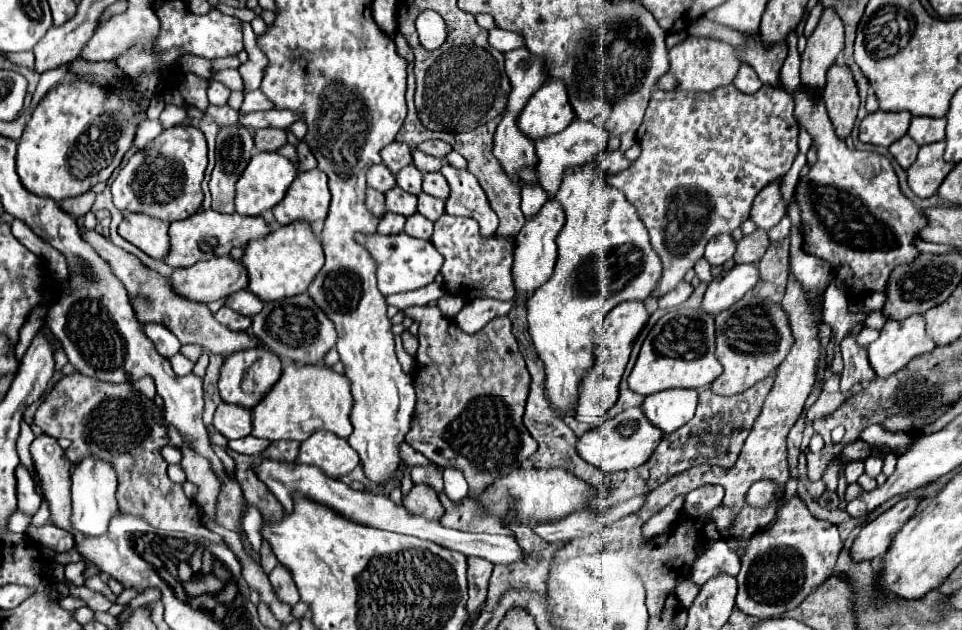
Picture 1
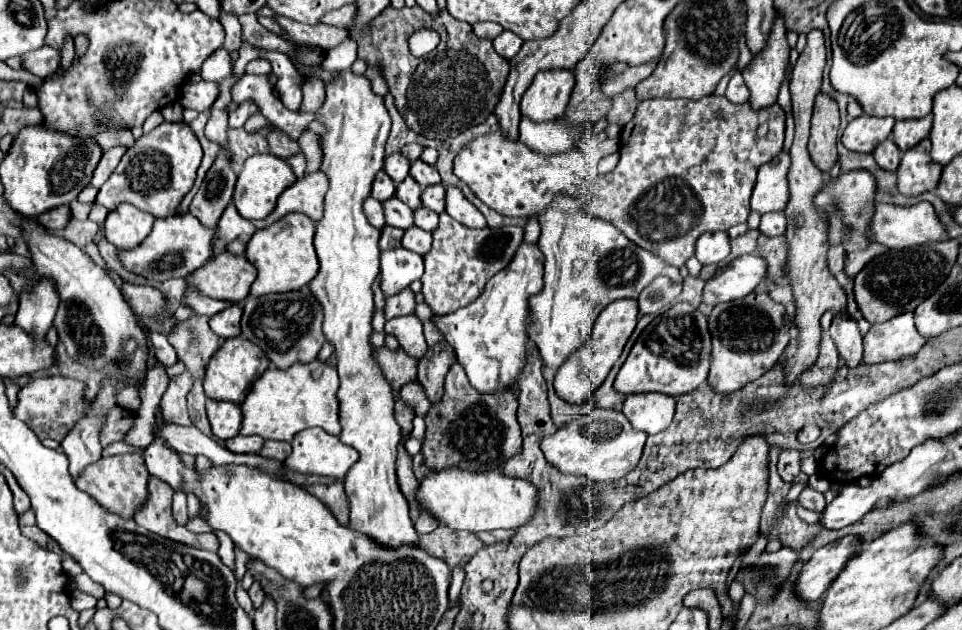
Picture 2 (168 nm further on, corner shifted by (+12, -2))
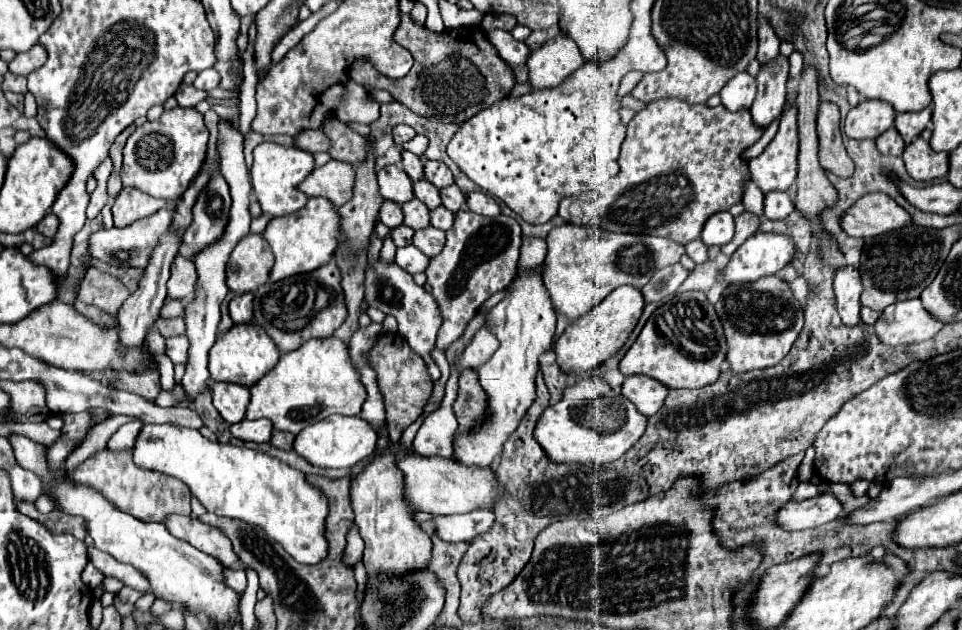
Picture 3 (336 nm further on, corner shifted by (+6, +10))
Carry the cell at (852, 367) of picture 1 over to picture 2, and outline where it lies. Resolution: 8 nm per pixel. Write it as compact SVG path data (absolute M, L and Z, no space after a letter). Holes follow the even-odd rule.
M834 316L830 336L848 368L854 368L862 362L862 336L854 320L848 320L846 316Z

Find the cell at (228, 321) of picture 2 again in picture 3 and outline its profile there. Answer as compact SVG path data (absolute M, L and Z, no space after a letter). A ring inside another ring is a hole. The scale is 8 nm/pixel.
M246 292L246 294L236 294L230 302L230 316L234 320L234 324L244 324L252 320L252 300L254 294Z

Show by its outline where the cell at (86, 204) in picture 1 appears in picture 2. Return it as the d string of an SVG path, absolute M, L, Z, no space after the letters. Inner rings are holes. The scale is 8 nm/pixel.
M60 206L60 208L40 214L38 222L48 230L60 230L70 222L70 206Z

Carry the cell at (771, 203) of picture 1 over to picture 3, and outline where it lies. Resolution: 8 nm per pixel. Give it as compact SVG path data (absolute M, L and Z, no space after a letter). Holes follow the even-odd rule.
M786 104L778 132L766 150L748 162L752 182L762 190L788 190L796 180L798 168L798 126L796 126L798 108L796 104Z

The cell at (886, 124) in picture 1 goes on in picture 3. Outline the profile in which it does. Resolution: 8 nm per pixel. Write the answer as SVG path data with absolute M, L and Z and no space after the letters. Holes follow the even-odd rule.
M862 100L854 106L844 124L848 138L878 138L894 124L894 108L882 100Z

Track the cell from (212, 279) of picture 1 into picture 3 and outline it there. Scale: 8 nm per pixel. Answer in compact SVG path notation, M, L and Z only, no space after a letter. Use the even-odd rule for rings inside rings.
M246 234L232 250L226 266L226 284L233 292L256 292L268 282L274 264L272 250L262 234Z

